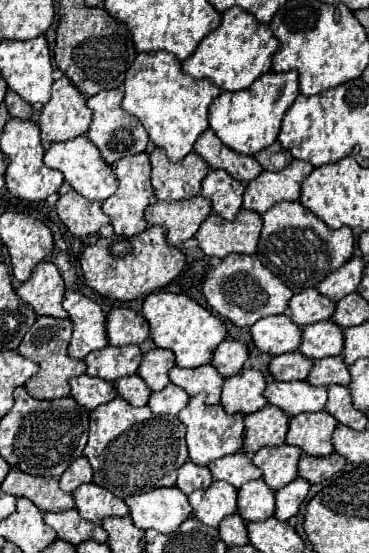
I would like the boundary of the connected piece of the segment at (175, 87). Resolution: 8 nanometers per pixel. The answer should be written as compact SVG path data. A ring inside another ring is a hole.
M140 52L126 72L122 108L136 116L146 128L150 140L162 148L172 162L192 152L196 138L208 130L210 104L220 88L210 80L196 80L182 70L182 62L168 52Z

